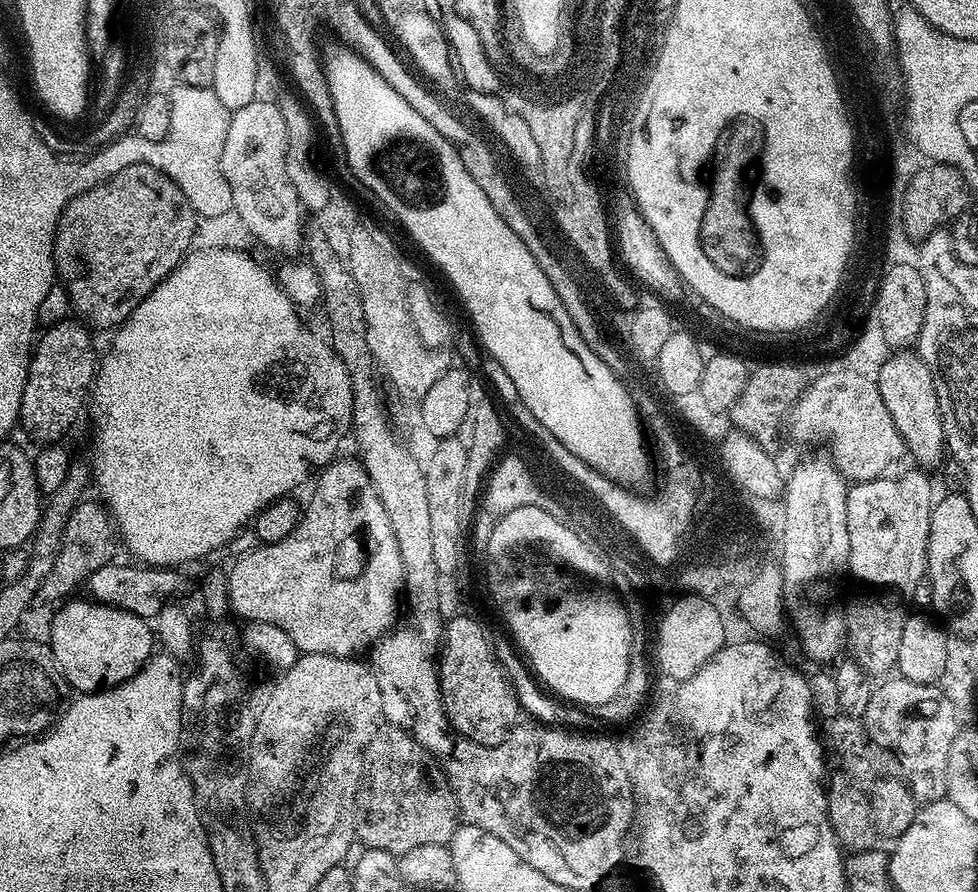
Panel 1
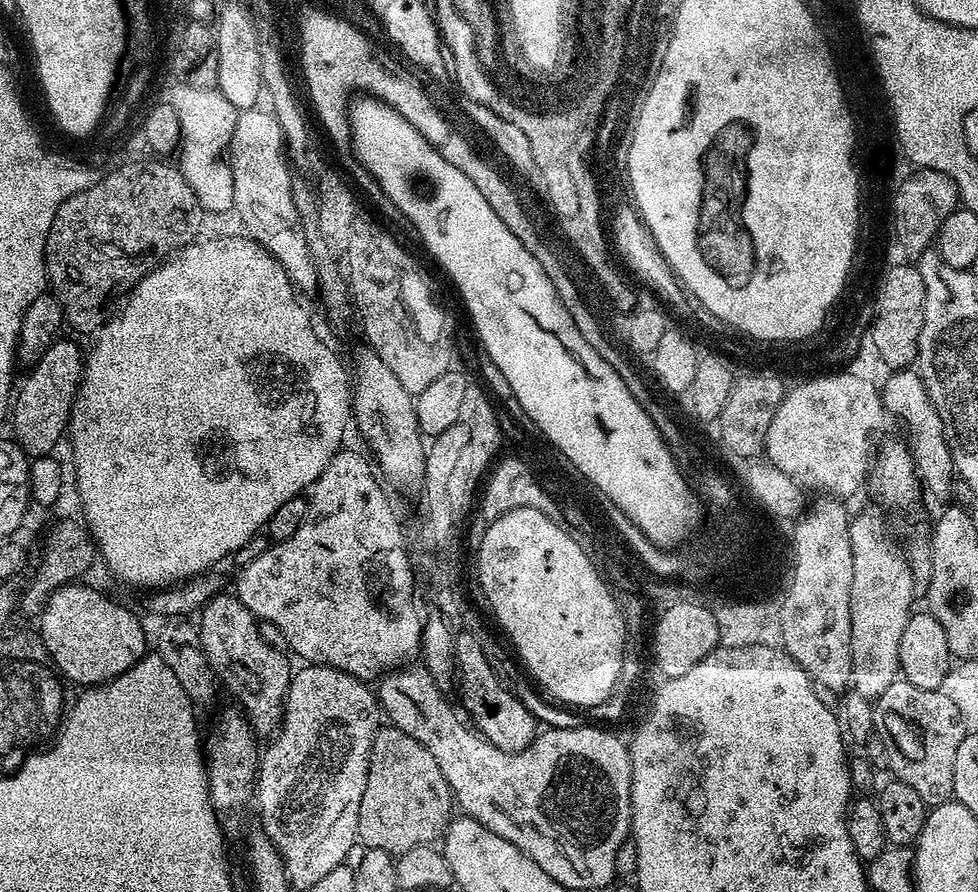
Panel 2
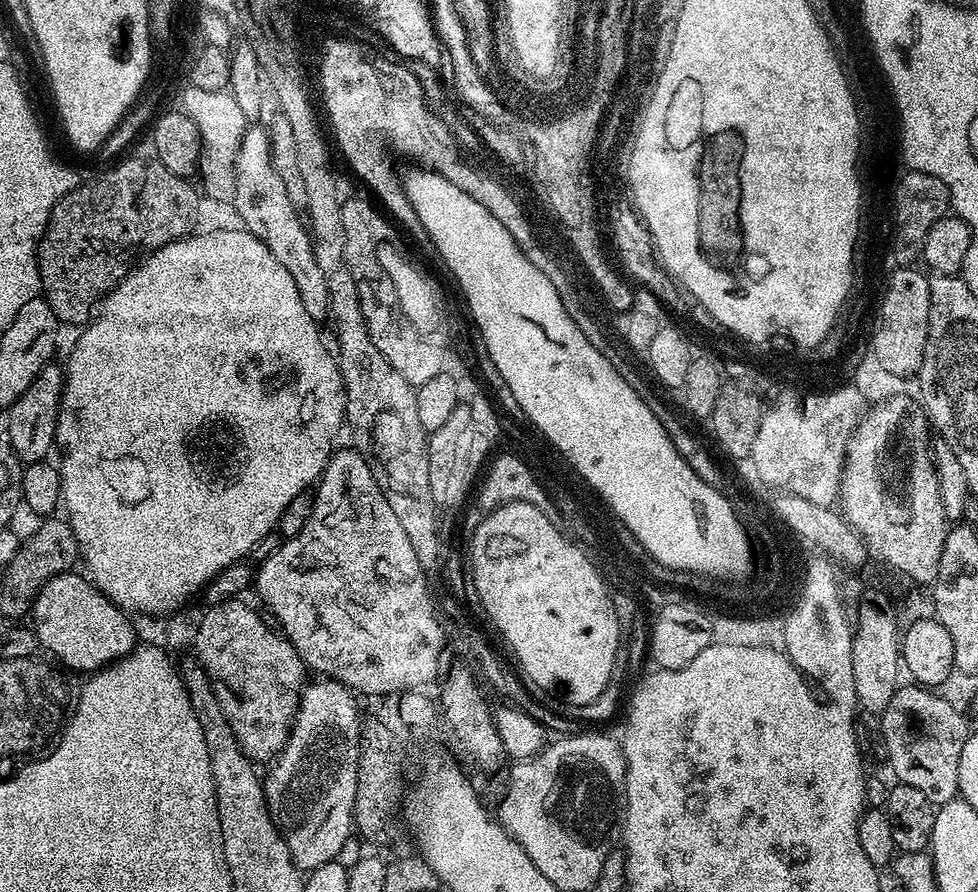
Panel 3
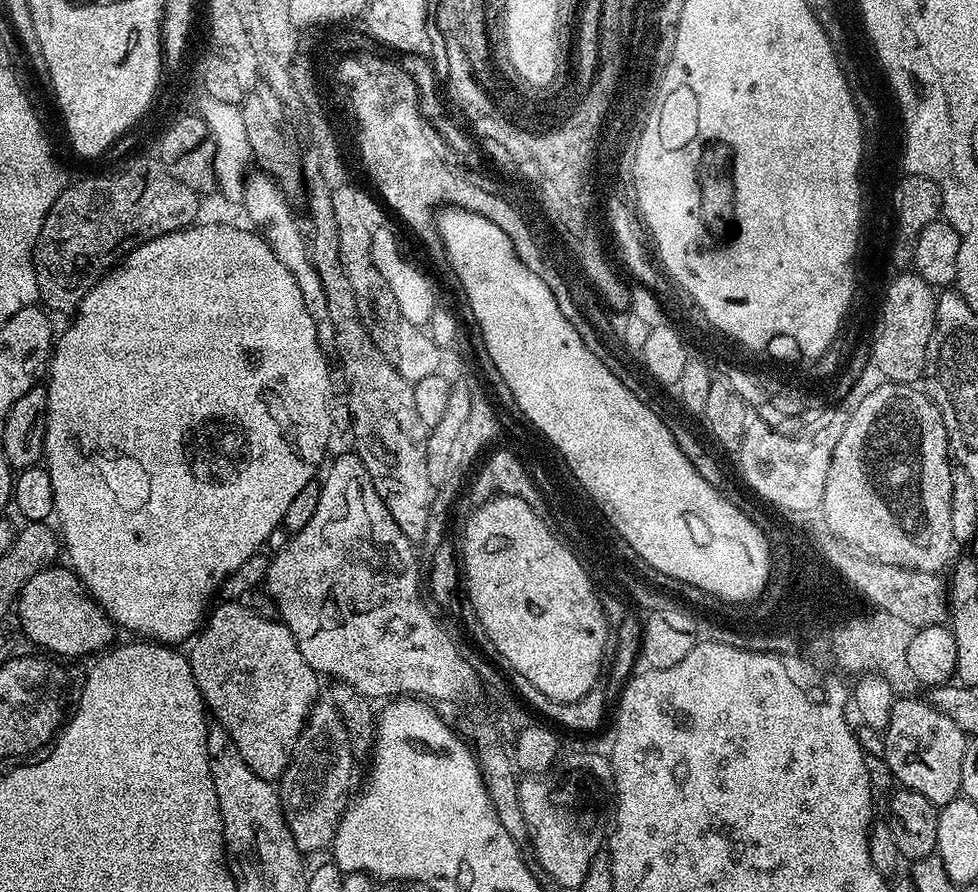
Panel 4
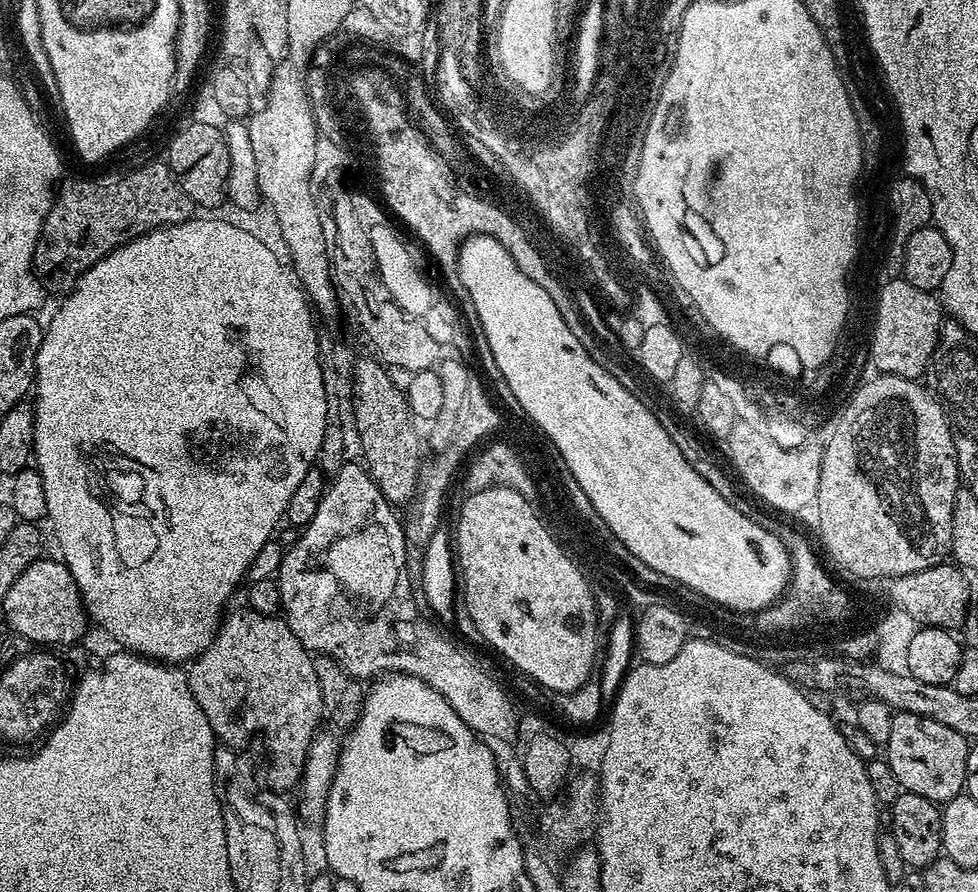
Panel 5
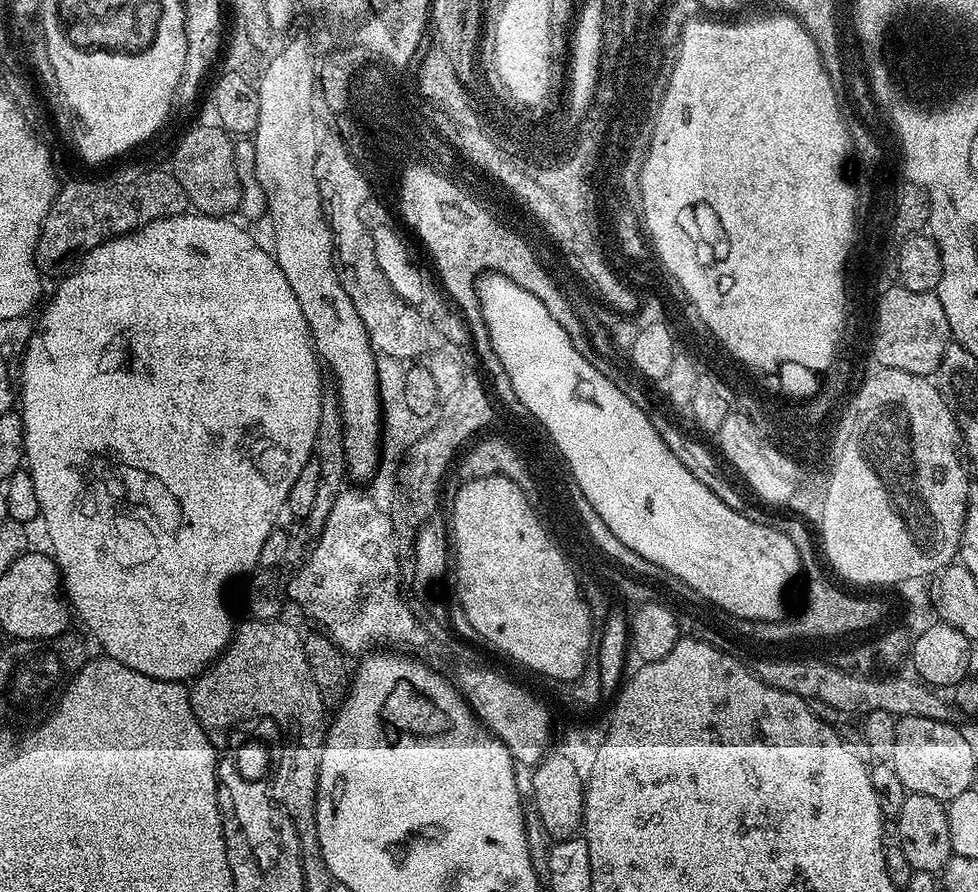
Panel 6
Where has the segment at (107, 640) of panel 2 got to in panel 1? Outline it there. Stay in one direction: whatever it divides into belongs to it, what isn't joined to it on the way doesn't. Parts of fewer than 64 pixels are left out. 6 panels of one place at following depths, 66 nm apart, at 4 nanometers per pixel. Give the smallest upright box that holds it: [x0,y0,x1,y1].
[46,598,154,694]

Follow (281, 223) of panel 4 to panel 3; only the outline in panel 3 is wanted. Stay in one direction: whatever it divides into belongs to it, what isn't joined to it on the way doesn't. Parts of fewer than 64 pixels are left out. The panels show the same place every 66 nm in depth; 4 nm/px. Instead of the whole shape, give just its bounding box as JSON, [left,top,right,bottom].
[231,126,330,322]

